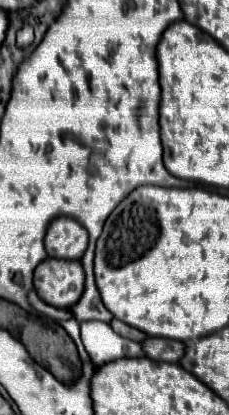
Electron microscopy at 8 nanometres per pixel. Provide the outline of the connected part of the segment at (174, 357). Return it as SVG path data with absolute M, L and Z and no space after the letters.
M145 338L141 346L147 358L161 360L161 362L179 362L185 350L183 342L169 340L169 338Z

